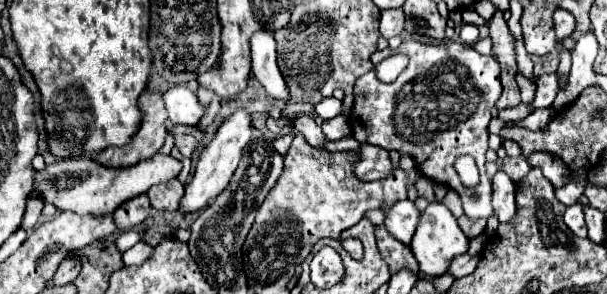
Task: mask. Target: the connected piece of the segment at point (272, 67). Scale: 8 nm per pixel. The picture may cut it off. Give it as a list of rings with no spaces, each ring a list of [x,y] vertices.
[[[256,32],[250,38],[250,56],[252,56],[252,72],[258,82],[264,86],[268,96],[276,100],[288,102],[288,88],[276,64],[276,40],[272,32]]]

